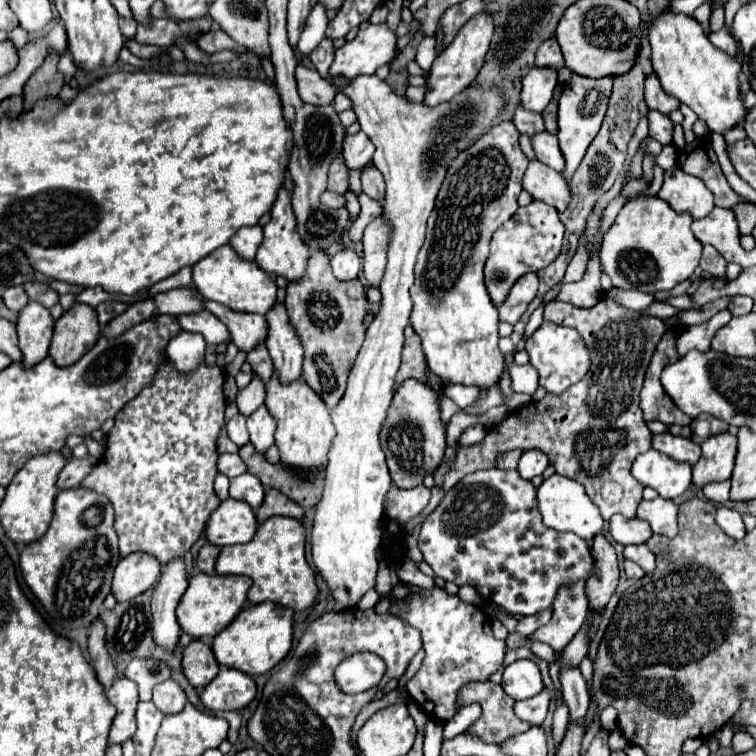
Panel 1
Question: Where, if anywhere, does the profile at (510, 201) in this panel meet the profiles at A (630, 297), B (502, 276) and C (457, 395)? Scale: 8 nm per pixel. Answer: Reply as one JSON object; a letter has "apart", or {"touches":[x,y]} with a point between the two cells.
{"A":"apart","B":{"touches":[487,258]},"C":{"touches":[463,384]}}

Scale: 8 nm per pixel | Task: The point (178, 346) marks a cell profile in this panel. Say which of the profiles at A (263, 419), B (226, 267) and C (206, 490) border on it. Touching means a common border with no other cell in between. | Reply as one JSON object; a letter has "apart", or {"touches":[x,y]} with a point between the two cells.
{"A":"apart","B":"apart","C":{"touches":[180,373]}}

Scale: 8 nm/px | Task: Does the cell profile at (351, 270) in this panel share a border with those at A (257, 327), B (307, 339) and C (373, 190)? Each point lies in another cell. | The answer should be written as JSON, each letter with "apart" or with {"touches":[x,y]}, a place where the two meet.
{"A":"apart","B":{"touches":[337,278]},"C":"apart"}

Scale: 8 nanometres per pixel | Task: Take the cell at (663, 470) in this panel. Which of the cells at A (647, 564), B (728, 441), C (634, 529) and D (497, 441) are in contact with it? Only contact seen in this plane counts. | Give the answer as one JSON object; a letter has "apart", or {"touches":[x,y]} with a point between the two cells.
{"A":"apart","B":{"touches":[691,474]},"C":"apart","D":{"touches":[632,465]}}

